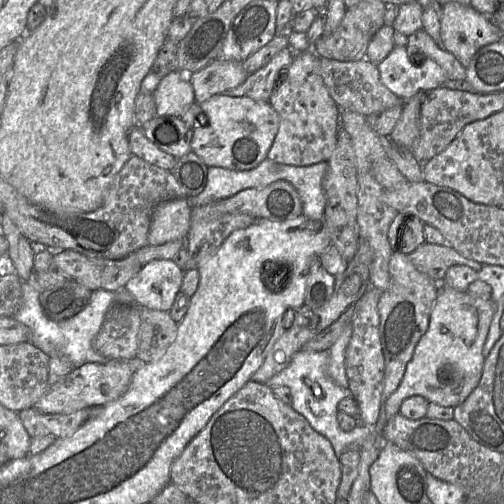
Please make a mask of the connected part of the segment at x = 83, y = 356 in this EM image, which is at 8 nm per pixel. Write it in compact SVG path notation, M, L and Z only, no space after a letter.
M22 281L22 304L13 316L30 329L30 343L49 357L61 356L68 359L75 367L85 363L110 361L94 349L93 340L101 328L108 309L115 303L116 292L104 289L93 291L88 305L74 317L63 321L53 321L45 315L40 301L41 292L28 282Z

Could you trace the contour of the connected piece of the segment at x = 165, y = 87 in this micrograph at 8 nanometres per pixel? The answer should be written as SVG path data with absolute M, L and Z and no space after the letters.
M173 71L164 75L154 90L157 116L181 116L195 103L195 94L187 72Z

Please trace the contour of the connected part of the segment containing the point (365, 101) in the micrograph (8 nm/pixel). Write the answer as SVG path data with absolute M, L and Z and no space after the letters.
M321 57L320 67L324 83L340 110L349 110L370 116L405 102L382 83L377 64L366 58L340 61Z

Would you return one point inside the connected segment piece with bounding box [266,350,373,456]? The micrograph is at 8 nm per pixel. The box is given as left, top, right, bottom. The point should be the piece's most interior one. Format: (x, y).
(315, 396)

